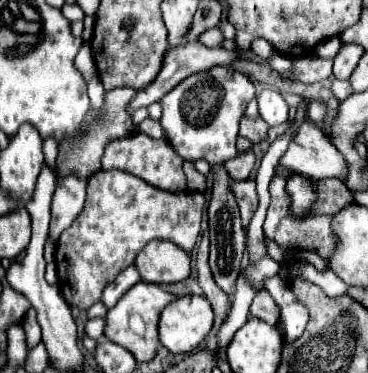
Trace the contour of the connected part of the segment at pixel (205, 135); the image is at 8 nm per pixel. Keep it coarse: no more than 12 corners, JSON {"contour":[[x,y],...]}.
{"contour":[[211,68],[163,96],[161,126],[183,160],[237,156],[255,96],[237,70]]}

